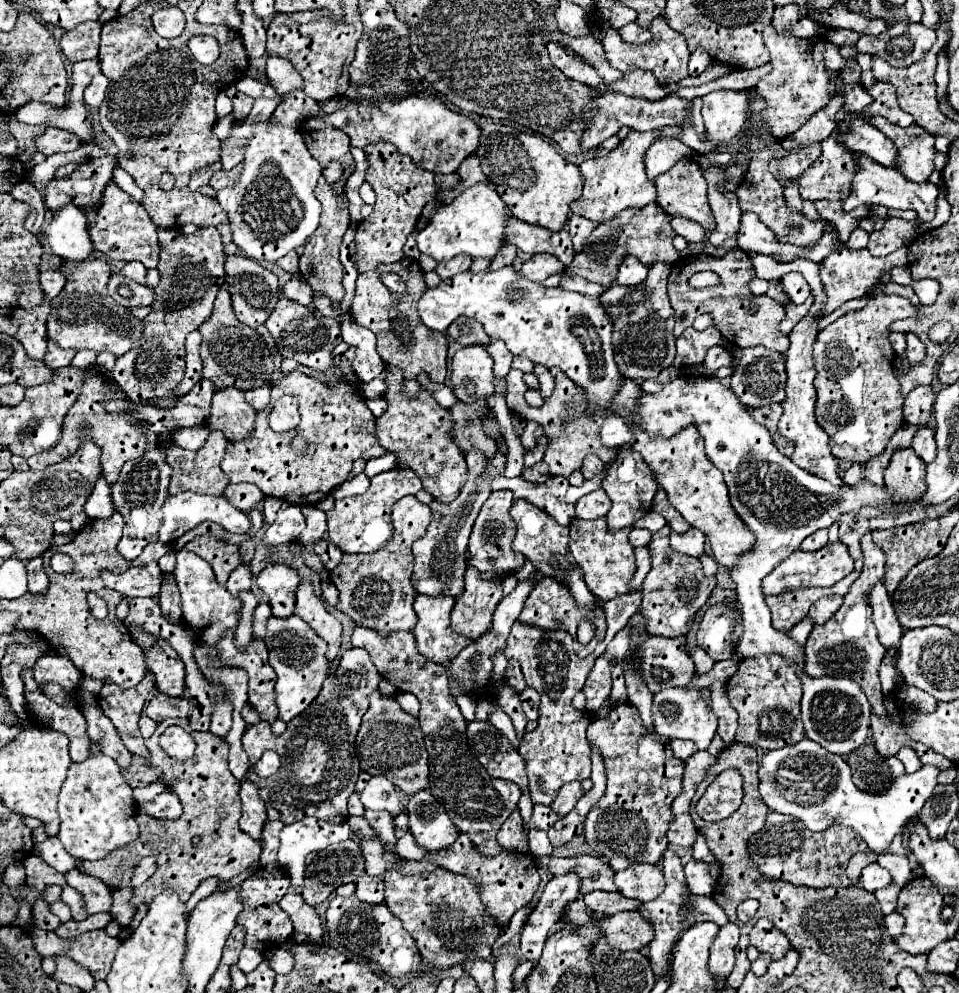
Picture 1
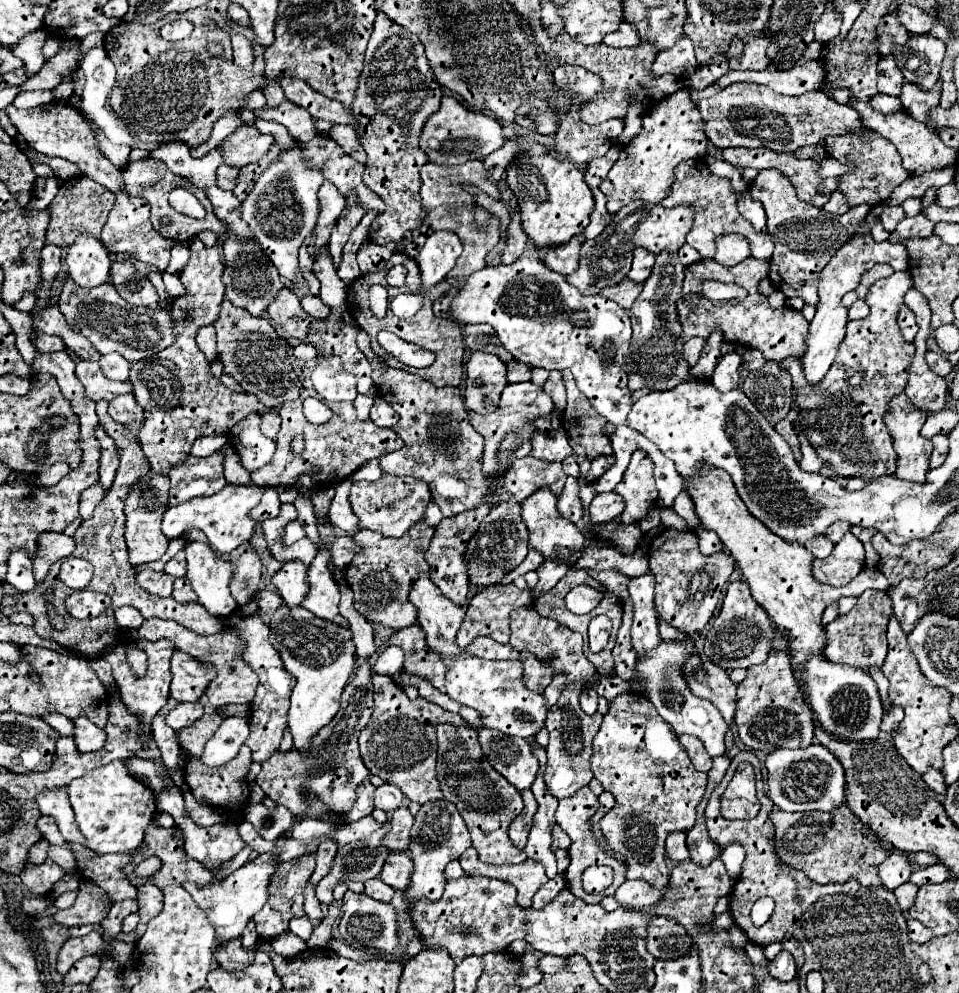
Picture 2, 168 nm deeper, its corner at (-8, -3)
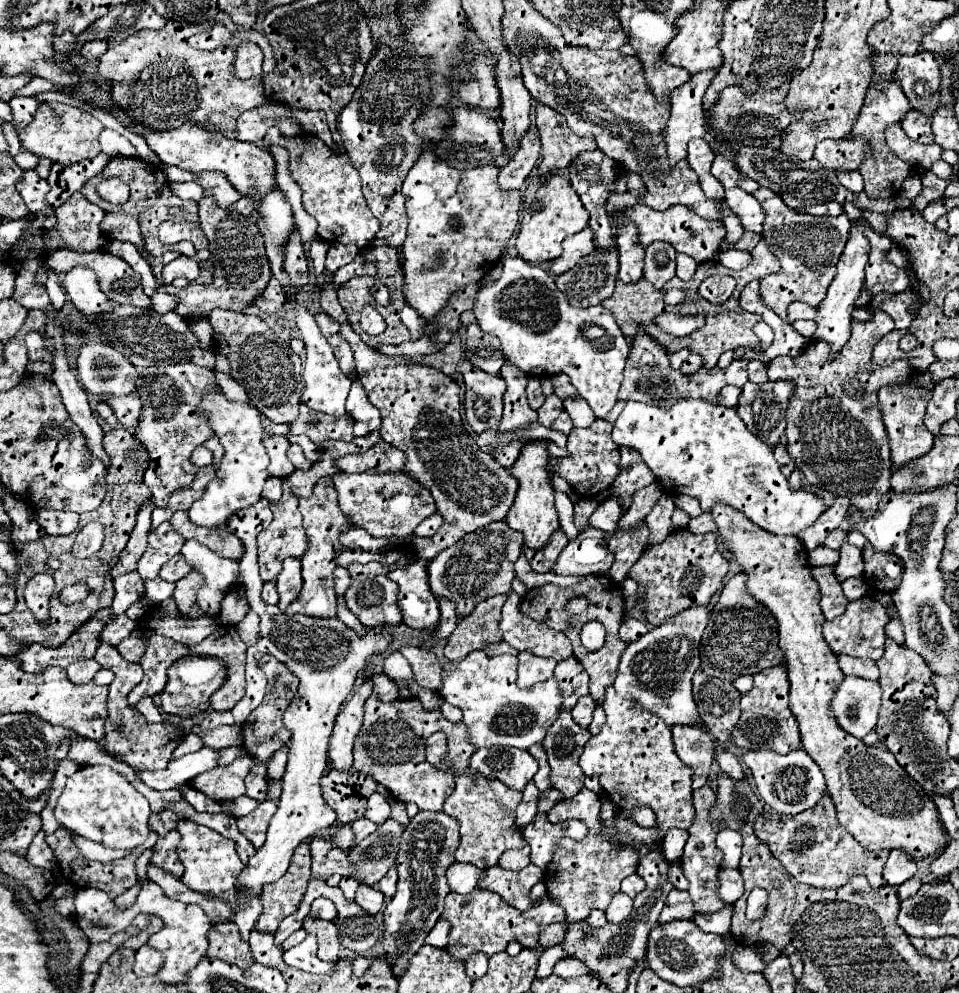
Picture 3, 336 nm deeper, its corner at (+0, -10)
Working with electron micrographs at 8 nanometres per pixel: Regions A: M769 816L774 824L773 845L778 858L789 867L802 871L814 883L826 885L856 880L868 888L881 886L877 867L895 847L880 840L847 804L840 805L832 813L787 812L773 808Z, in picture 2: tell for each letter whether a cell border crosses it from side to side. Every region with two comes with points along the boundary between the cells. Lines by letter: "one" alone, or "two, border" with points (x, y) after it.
A: one

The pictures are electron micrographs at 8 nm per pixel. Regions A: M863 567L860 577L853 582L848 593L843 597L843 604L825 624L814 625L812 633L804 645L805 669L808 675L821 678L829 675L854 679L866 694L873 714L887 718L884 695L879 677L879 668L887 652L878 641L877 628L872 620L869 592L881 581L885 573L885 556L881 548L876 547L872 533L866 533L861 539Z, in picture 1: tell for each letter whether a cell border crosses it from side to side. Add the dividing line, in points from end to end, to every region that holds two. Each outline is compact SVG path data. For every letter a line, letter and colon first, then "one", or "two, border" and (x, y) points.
A: one

